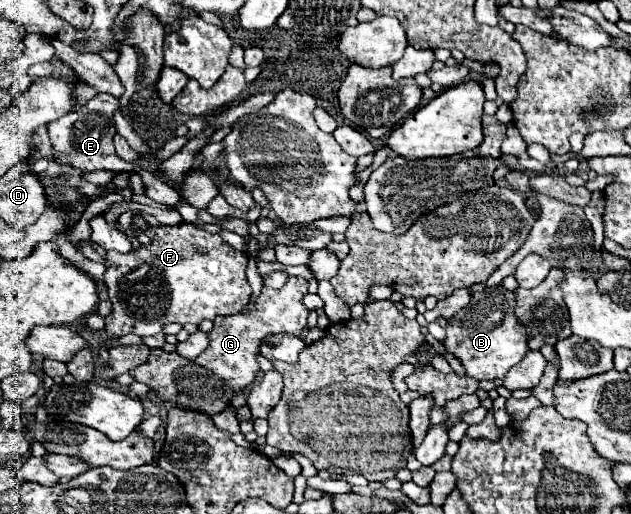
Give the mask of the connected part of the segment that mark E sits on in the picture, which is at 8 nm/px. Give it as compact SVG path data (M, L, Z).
M98 93L80 111L66 113L62 119L52 121L48 125L48 137L50 137L52 149L54 149L54 159L58 159L62 165L70 165L80 171L98 171L98 169L132 171L134 165L122 161L116 155L114 143L112 143L112 137L116 135L112 115L118 107L120 107L120 103L116 97L112 97L108 93Z

